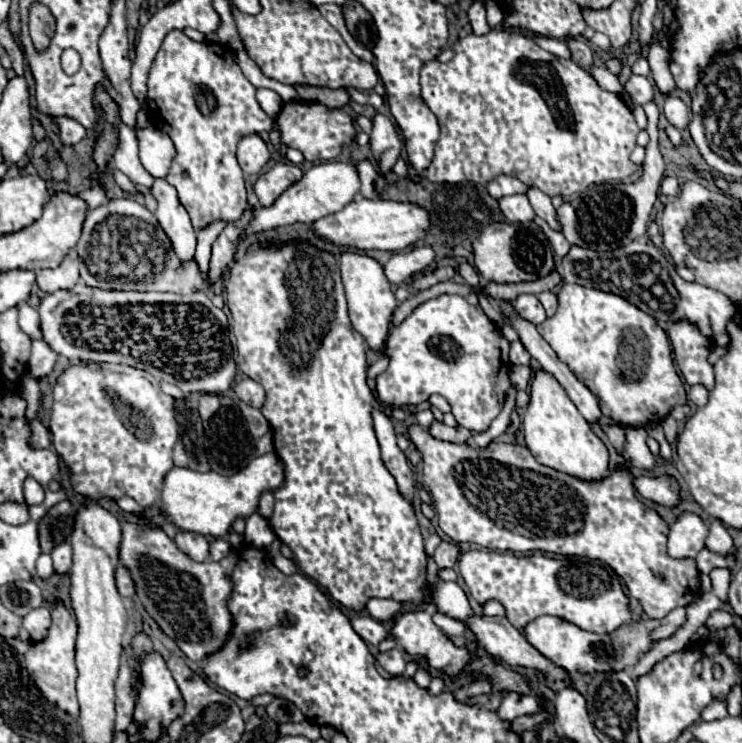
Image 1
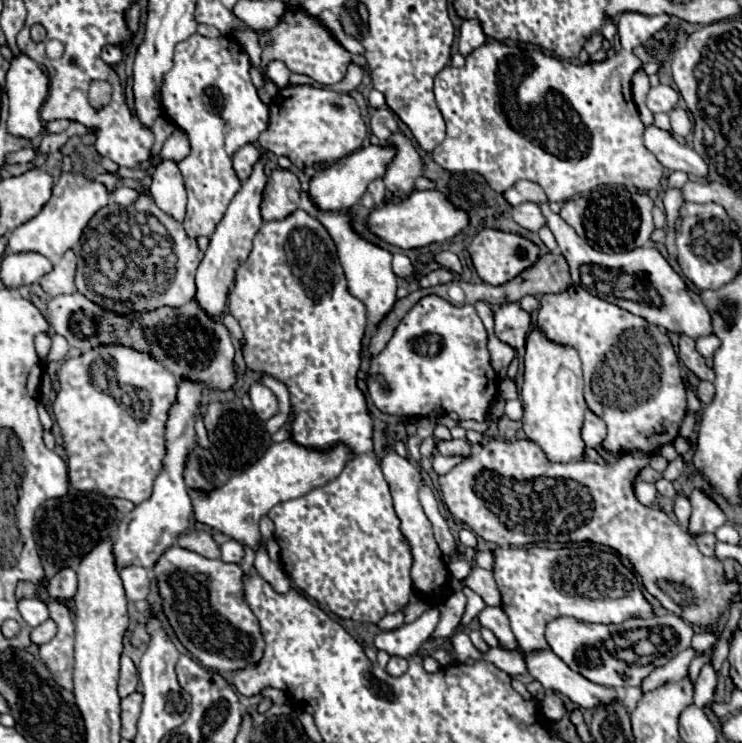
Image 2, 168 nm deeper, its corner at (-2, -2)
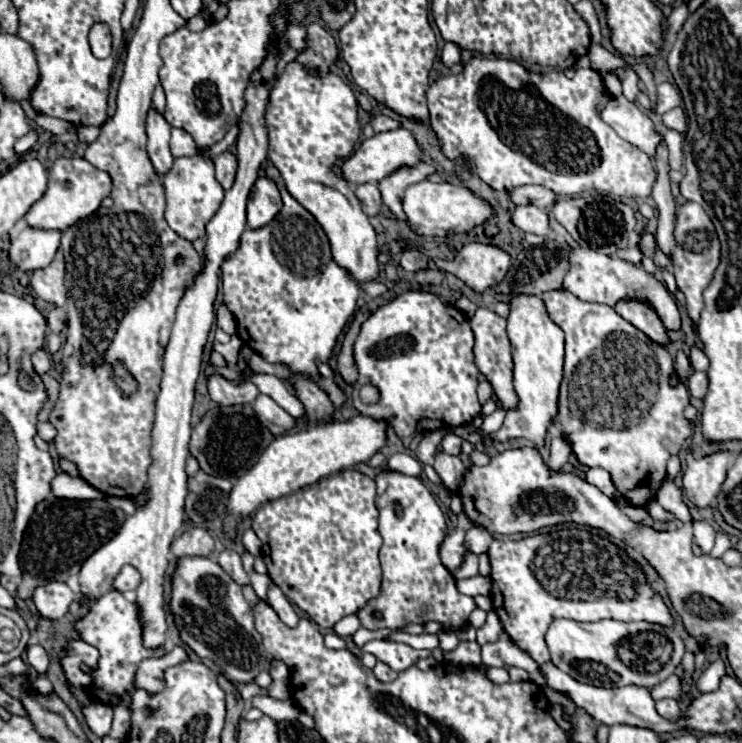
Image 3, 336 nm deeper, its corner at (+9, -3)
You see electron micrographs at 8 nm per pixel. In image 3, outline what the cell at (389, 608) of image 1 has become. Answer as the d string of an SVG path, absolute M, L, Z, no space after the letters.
M348 615L348 617L342 617L332 629L334 629L334 633L336 633L338 637L348 637L348 635L352 635L358 627L360 627L358 617L356 617L356 615Z

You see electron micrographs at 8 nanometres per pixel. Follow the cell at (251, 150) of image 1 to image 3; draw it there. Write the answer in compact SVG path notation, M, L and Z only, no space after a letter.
M224 151L220 153L218 157L214 157L214 167L216 167L216 181L224 187L224 189L230 189L232 183L234 183L234 175L236 175L236 167L238 167L238 161L232 153Z

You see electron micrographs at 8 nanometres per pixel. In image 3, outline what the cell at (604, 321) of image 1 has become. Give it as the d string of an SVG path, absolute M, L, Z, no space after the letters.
M566 289L544 293L542 301L546 303L552 321L566 333L564 379L560 383L558 413L552 425L570 443L572 453L582 465L606 469L620 497L634 507L646 507L668 475L668 459L678 455L692 435L692 423L684 417L690 393L686 389L670 387L674 359L662 345L656 345L634 325L628 325L628 321L608 305L580 301Z

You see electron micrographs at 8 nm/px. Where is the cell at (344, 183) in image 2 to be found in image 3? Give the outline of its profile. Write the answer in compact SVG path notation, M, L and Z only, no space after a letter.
M398 127L394 131L384 131L384 133L376 133L370 139L364 139L362 145L354 151L354 155L342 165L344 171L344 179L352 185L360 185L360 183L378 183L382 181L386 175L392 175L394 171L398 171L400 167L416 167L420 163L420 145L416 141L416 137L404 129Z

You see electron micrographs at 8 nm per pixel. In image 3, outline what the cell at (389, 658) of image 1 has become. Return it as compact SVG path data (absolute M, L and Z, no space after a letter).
M380 661L374 665L374 669L372 669L372 671L374 671L374 675L376 675L376 679L378 679L378 681L394 681L394 679L396 679L396 675L398 675L398 673L396 673L396 671L392 671L386 663L380 663Z

